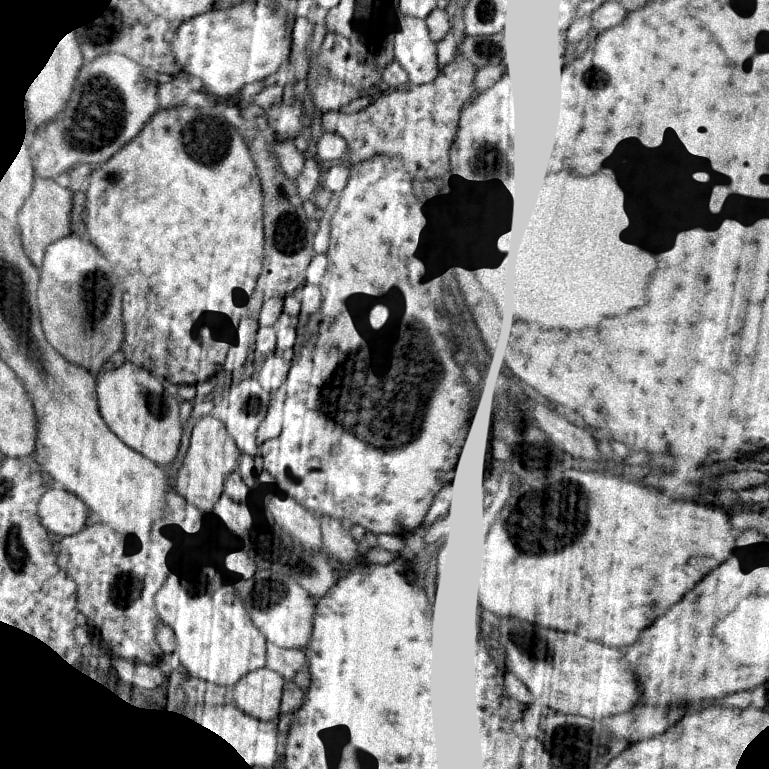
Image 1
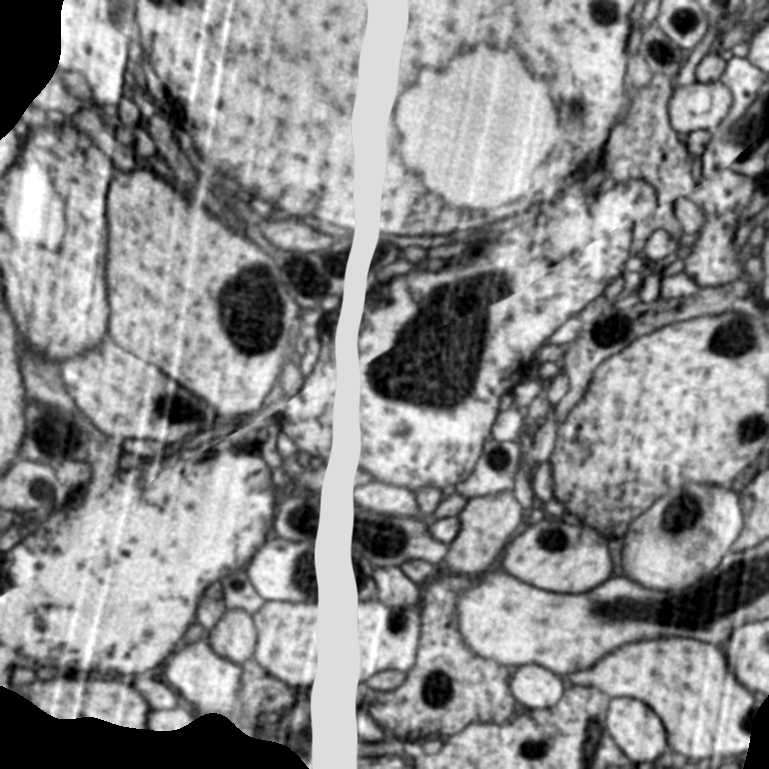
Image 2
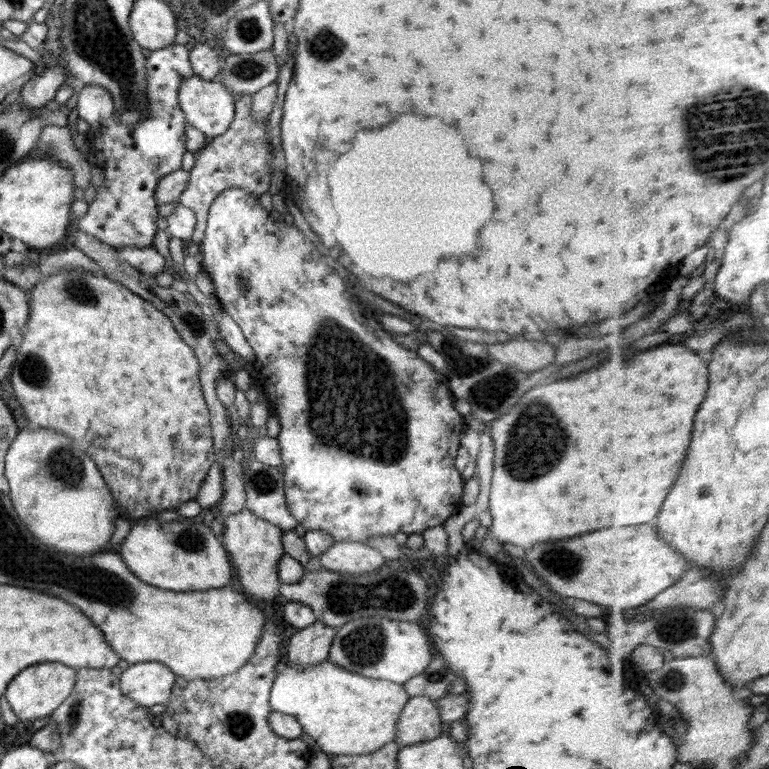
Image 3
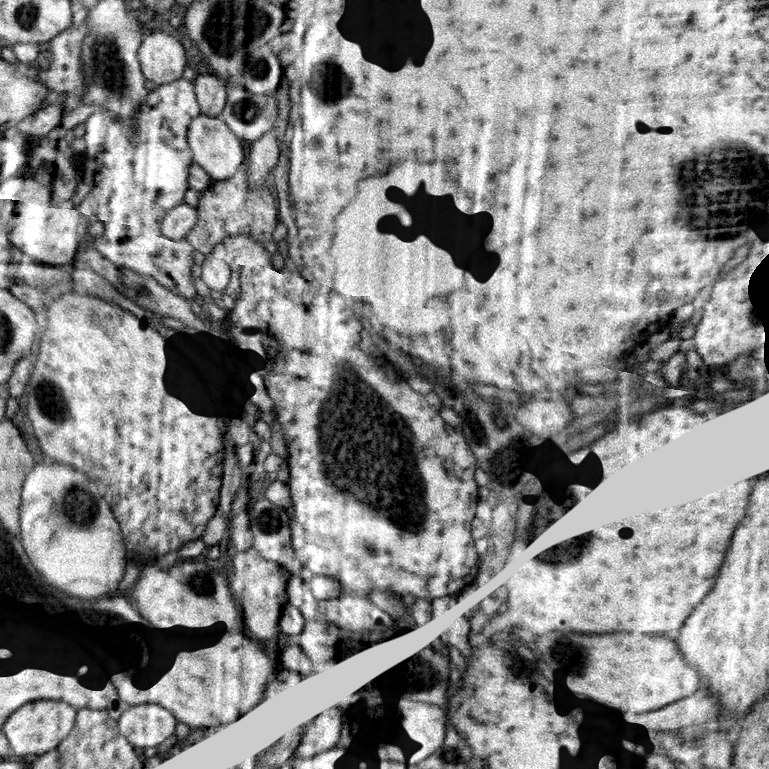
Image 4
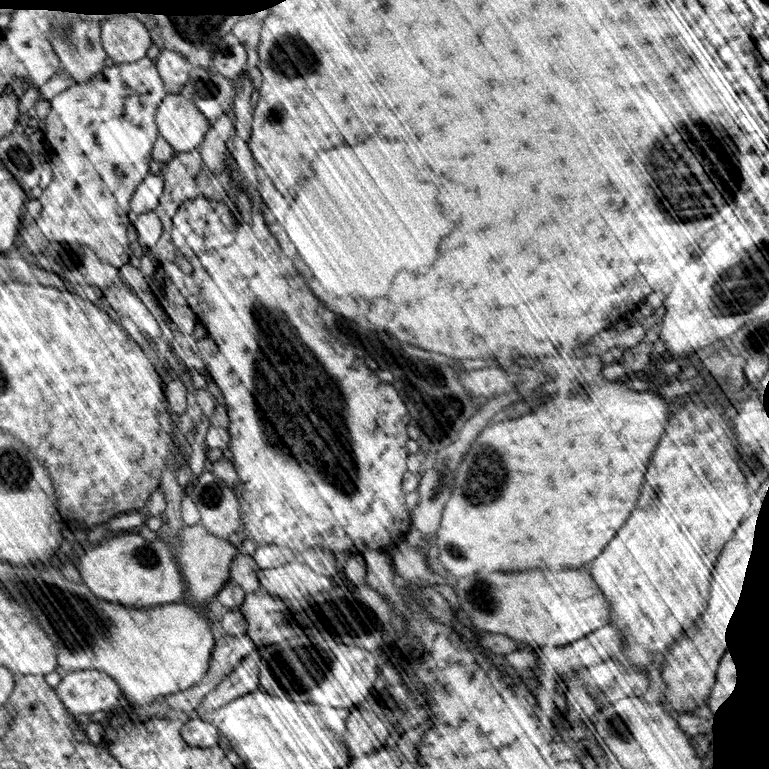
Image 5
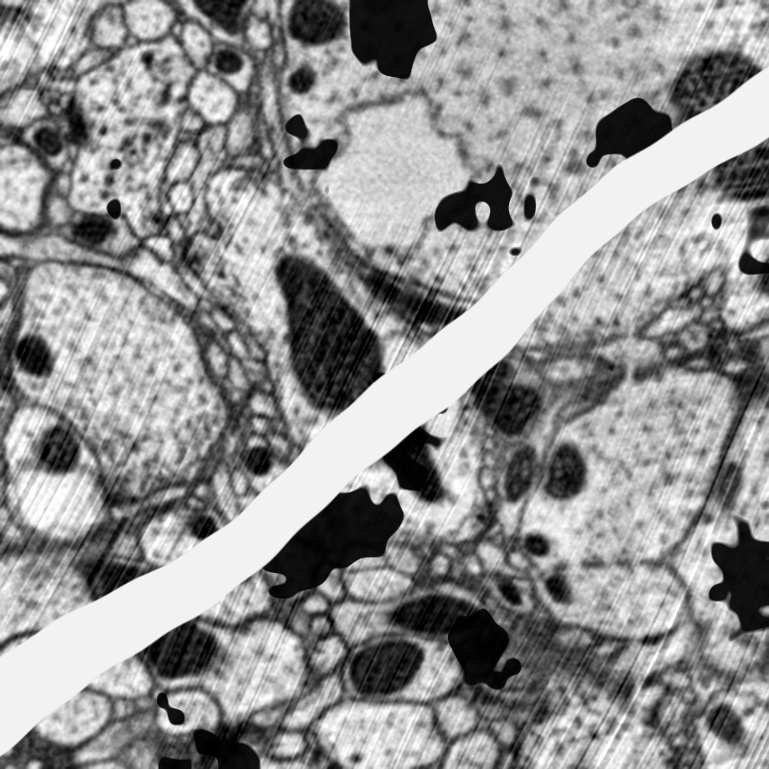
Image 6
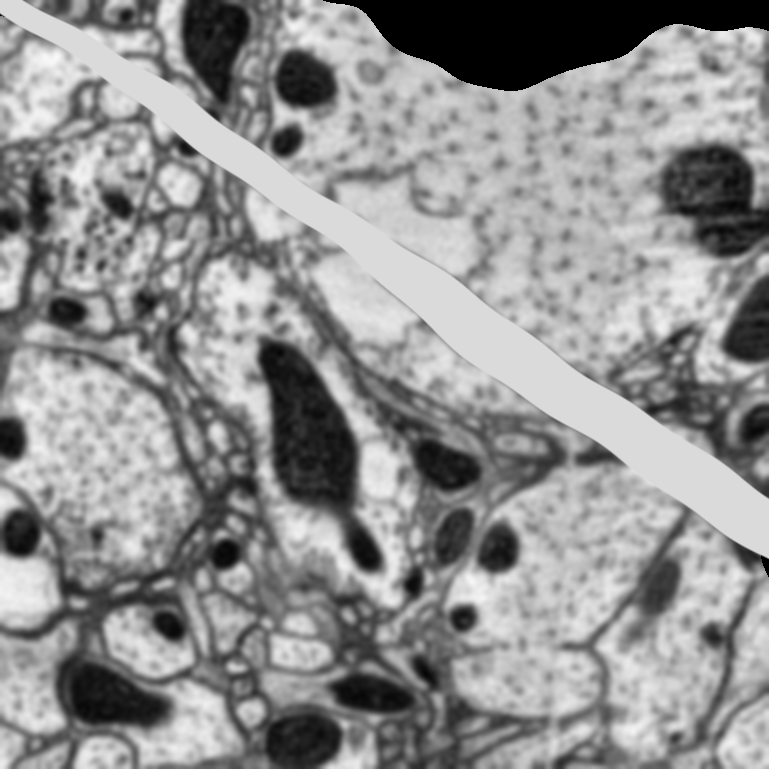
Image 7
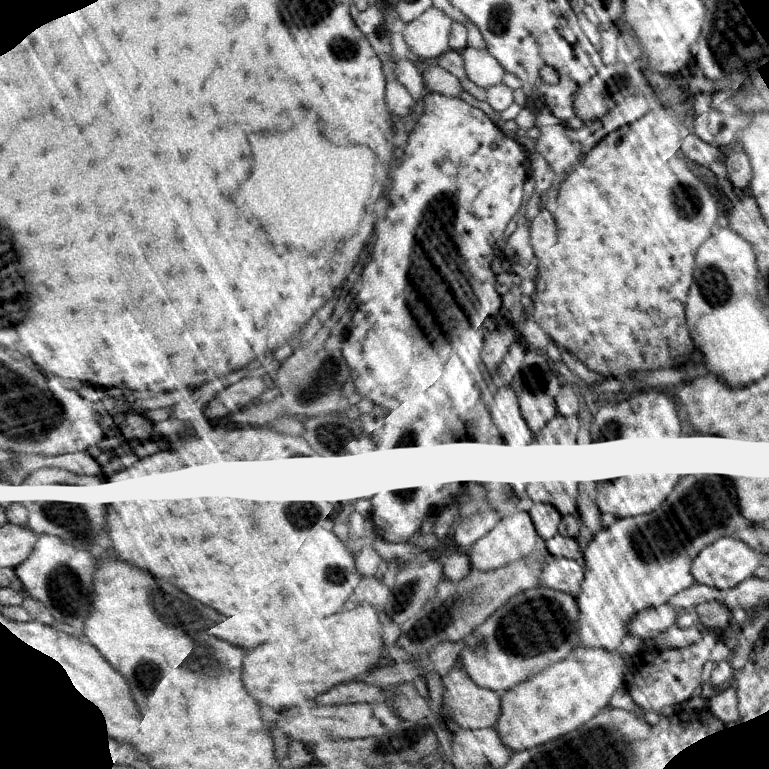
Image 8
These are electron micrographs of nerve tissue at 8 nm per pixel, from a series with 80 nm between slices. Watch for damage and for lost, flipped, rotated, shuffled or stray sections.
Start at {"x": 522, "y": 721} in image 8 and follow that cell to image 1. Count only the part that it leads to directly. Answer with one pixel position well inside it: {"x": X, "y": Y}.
{"x": 218, "y": 642}

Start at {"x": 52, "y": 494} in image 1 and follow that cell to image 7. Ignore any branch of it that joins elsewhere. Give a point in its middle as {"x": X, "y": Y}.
{"x": 111, "y": 760}

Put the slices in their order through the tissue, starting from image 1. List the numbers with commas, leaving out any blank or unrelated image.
1, 2, 3, 4, 5, 6, 7, 8

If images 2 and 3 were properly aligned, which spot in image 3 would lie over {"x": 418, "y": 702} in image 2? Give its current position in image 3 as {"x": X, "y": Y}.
{"x": 252, "y": 738}

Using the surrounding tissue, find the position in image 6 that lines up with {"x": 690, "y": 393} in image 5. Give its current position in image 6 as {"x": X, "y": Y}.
{"x": 754, "y": 367}

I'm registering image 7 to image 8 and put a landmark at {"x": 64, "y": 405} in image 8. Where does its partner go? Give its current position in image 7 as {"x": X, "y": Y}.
{"x": 712, "y": 345}

